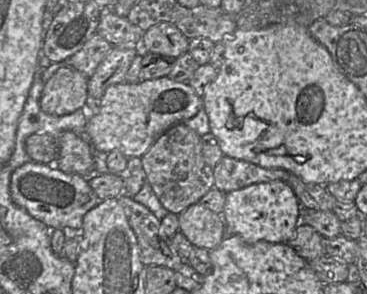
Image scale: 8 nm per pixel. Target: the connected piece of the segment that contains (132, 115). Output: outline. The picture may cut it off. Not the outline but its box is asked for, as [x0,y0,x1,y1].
[81,76,203,157]

